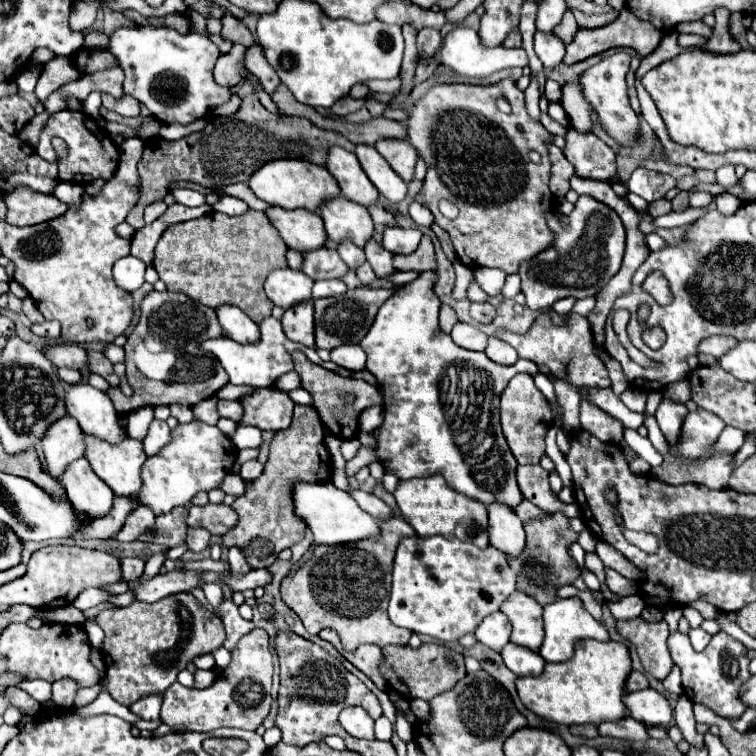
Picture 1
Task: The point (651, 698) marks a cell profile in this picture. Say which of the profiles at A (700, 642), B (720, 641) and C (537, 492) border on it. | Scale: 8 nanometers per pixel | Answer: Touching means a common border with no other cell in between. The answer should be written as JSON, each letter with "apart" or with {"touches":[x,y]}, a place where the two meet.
{"A":"apart","B":"apart","C":"apart"}

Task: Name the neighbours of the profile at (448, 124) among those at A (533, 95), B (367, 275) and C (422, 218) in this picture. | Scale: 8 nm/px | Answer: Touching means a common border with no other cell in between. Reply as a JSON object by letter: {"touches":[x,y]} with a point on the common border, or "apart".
{"A":{"touches":[526,108]},"B":"apart","C":{"touches":[427,208]}}

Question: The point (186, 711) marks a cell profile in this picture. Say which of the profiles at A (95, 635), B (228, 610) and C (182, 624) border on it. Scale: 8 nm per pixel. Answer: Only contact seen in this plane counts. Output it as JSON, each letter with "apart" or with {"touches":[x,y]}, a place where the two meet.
{"A":"apart","B":{"touches":[241,639]},"C":{"touches":[169,687]}}

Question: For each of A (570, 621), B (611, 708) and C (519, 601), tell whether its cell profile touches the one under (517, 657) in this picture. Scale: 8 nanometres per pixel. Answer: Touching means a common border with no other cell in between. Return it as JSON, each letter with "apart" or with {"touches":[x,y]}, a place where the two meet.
{"A":{"touches":[543,657]},"B":{"touches":[535,675]},"C":{"touches":[523,646]}}

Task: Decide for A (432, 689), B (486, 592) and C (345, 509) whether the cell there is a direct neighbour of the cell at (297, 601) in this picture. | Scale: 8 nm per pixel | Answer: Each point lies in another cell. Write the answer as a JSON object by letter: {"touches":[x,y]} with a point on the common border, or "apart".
{"A":{"touches":[395,644]},"B":{"touches":[391,587]},"C":{"touches":[338,544]}}

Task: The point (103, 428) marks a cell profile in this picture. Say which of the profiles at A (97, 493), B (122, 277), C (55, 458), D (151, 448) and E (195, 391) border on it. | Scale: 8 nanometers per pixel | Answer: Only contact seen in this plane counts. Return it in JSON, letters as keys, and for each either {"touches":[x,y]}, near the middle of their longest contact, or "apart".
{"A":"apart","B":"apart","C":{"touches":[78,423]},"D":"apart","E":{"touches":[112,404]}}

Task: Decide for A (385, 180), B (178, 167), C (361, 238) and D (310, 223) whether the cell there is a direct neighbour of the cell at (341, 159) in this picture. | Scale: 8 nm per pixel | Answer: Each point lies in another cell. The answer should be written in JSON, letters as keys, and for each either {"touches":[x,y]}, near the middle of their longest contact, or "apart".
{"A":{"touches":[366,174]},"B":{"touches":[340,147]},"C":{"touches":[354,201]},"D":"apart"}

